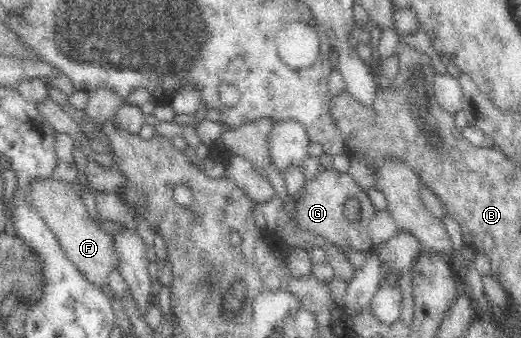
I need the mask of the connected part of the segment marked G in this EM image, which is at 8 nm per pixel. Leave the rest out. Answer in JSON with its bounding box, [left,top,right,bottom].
[289,166,376,253]

